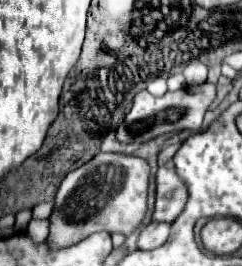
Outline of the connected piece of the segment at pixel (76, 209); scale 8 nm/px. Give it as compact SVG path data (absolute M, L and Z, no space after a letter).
M99 152L91 162L69 172L55 196L55 210L51 214L51 246L69 246L87 238L93 232L109 232L129 236L143 222L147 212L149 164L143 158Z

